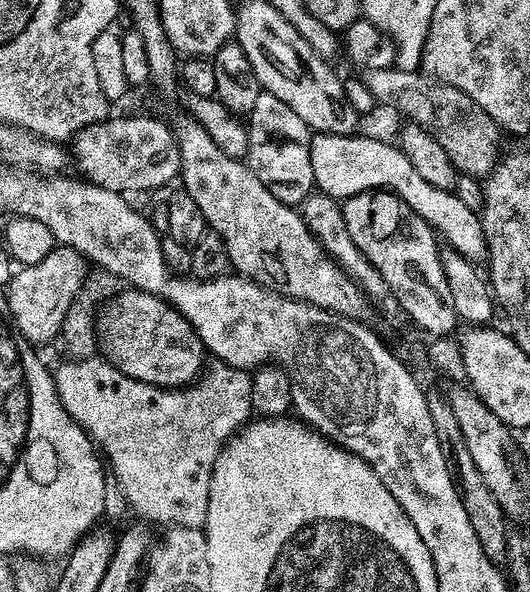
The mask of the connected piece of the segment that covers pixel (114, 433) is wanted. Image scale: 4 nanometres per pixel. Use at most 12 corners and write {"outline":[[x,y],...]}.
{"outline":[[103,358],[54,371],[60,403],[157,528],[204,531],[253,376],[209,366],[186,401]]}

